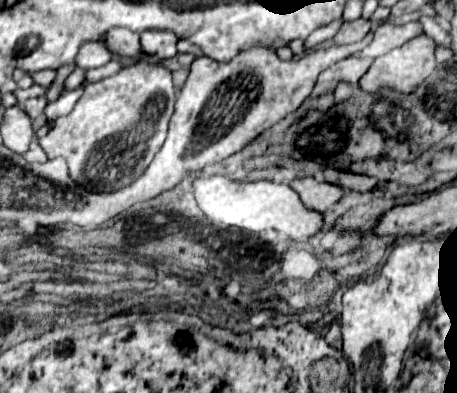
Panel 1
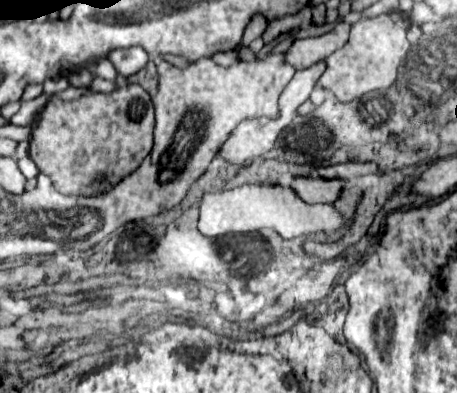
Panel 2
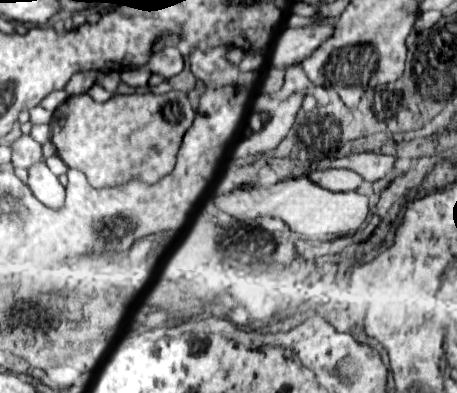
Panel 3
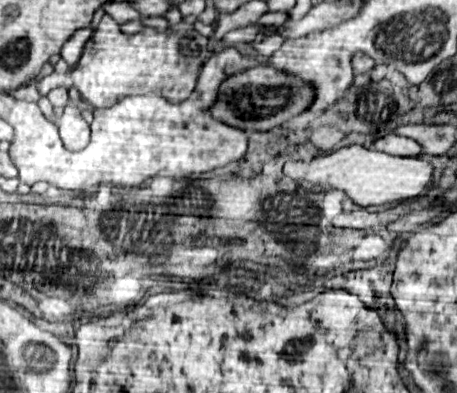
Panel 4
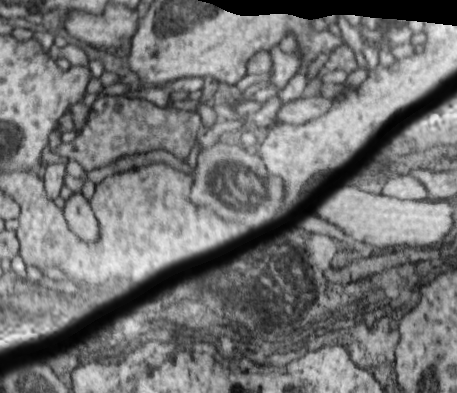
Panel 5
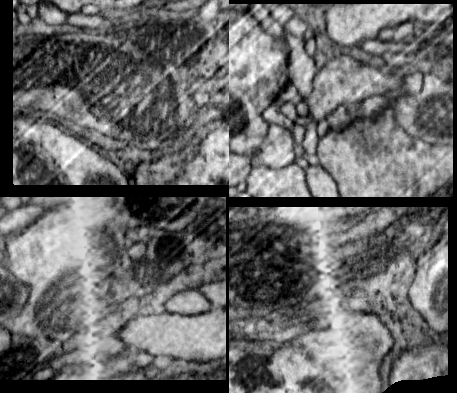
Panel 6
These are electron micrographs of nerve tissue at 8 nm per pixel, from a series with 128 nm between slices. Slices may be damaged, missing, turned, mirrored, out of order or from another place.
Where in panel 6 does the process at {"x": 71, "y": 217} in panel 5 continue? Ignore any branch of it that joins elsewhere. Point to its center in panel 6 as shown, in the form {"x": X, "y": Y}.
{"x": 323, "y": 187}

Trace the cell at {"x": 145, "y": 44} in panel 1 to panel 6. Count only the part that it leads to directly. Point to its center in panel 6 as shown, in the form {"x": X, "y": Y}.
{"x": 399, "y": 34}

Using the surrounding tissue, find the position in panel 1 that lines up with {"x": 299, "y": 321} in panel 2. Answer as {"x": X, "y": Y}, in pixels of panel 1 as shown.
{"x": 295, "y": 329}

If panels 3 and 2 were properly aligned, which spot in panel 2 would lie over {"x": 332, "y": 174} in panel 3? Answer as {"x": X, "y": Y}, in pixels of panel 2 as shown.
{"x": 328, "y": 185}

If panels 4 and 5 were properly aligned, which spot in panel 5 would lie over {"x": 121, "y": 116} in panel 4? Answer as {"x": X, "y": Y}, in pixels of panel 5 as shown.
{"x": 120, "y": 196}

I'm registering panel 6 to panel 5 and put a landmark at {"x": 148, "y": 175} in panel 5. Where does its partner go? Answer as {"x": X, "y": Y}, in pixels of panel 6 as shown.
{"x": 373, "y": 121}

